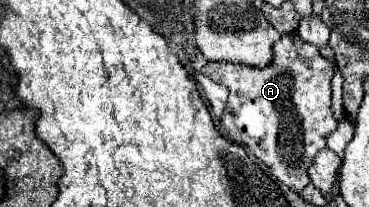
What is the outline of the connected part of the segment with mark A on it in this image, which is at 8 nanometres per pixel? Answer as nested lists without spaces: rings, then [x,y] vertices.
[[[291,33],[273,45],[273,61],[265,69],[209,61],[201,73],[229,89],[229,101],[221,119],[223,135],[247,147],[293,191],[309,185],[307,169],[339,123],[331,109],[333,65],[317,47],[299,39],[297,33]]]

